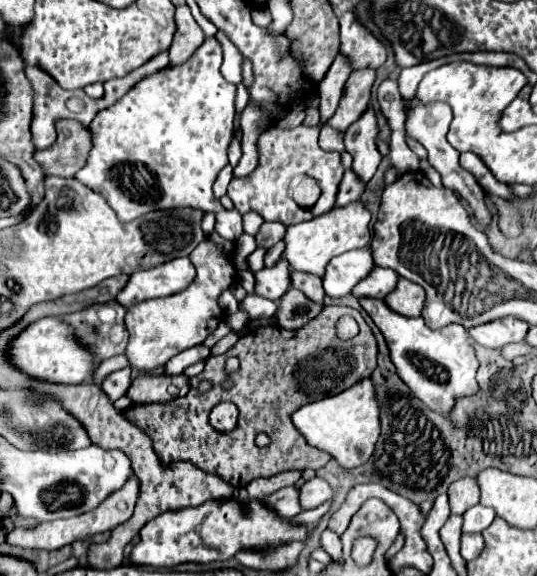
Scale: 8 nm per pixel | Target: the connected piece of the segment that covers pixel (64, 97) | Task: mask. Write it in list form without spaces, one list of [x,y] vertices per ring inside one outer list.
[[[29,65],[27,67],[27,77],[31,79],[34,90],[34,107],[33,119],[31,122],[31,131],[33,131],[33,143],[37,149],[47,149],[49,145],[53,145],[55,141],[49,141],[55,137],[55,121],[59,119],[77,119],[83,125],[89,125],[95,115],[107,107],[111,107],[115,101],[119,101],[119,91],[105,91],[105,95],[101,99],[91,99],[85,95],[85,91],[65,91],[61,89],[59,83],[49,75],[43,73],[43,69],[39,69],[37,65]]]

